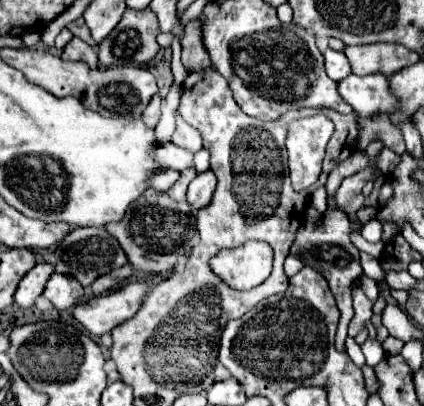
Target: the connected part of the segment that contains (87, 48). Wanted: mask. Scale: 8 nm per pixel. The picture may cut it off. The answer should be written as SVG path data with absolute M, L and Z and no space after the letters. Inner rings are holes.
M72 38L66 44L66 48L62 50L62 58L64 60L82 60L90 68L98 68L98 52L96 52L96 48L82 42L80 38Z

